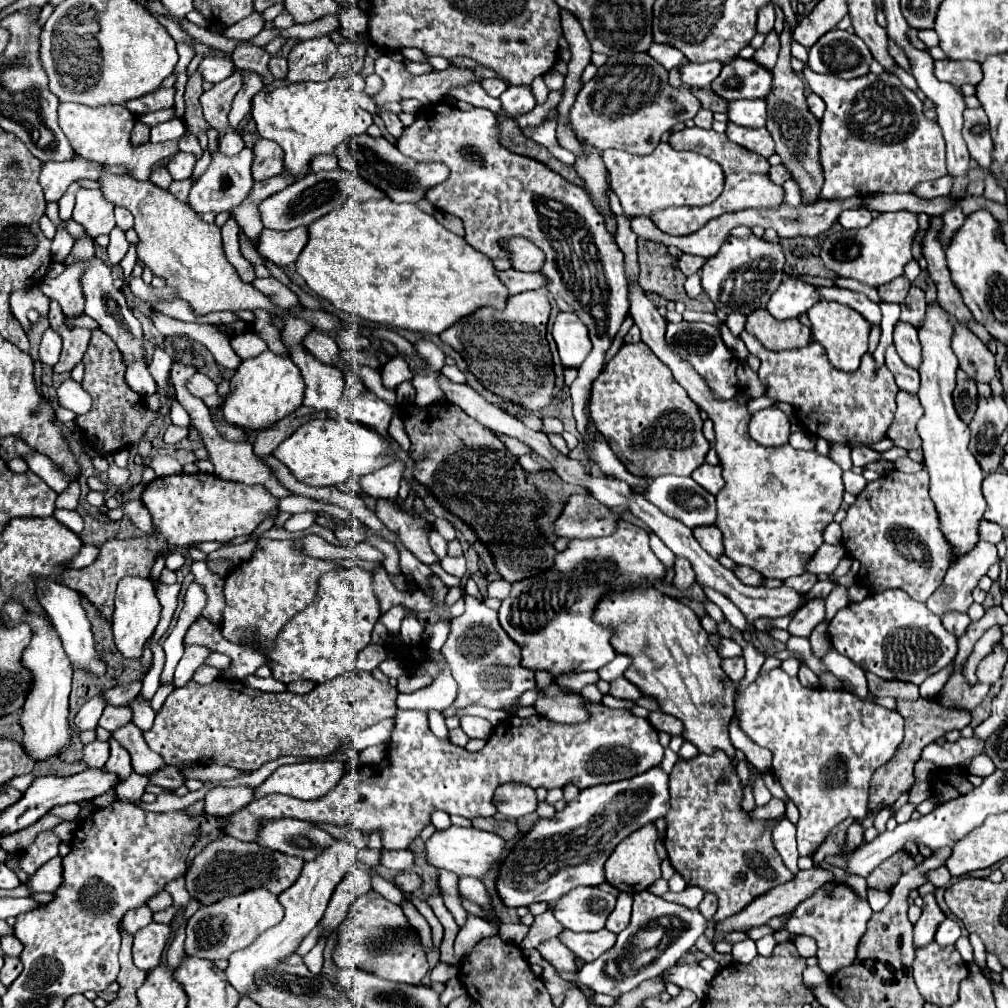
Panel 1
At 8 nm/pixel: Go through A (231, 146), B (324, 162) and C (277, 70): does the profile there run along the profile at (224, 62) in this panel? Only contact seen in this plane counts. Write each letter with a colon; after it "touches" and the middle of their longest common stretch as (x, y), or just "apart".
A: apart
B: apart
C: apart

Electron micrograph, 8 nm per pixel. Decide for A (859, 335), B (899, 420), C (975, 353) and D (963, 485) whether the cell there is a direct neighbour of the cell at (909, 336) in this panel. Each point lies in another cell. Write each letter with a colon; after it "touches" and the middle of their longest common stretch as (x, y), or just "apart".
A: apart
B: apart
C: apart
D: touches (921, 349)

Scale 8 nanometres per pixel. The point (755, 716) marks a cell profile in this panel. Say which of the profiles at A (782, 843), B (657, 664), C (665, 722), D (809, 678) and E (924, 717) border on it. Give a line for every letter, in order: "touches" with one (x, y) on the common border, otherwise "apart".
A: touches (796, 841)
B: touches (733, 700)
C: apart
D: touches (804, 685)
E: touches (887, 760)

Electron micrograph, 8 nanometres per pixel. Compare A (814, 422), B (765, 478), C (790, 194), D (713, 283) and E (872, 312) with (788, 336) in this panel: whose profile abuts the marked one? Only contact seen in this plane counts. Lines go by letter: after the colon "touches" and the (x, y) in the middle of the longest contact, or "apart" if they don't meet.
A: touches (770, 349)
B: apart
C: apart
D: touches (756, 309)
E: apart

